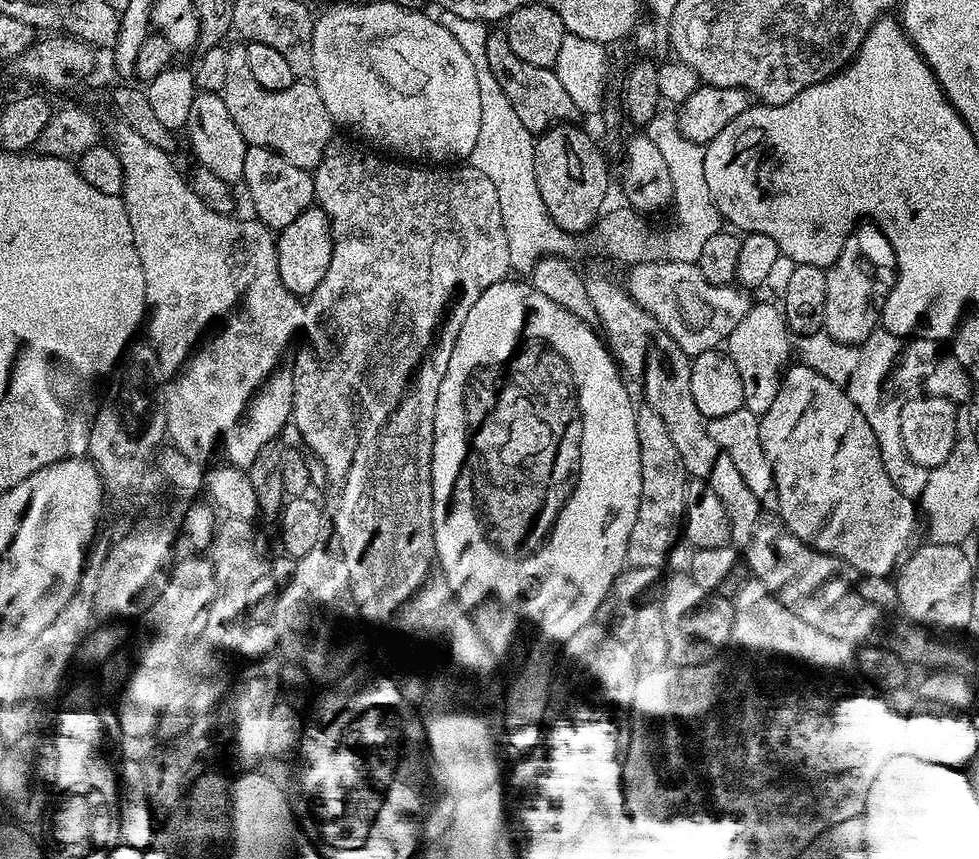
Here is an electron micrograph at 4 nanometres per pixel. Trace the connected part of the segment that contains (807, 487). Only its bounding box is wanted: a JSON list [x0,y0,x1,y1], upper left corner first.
[760,362,918,577]

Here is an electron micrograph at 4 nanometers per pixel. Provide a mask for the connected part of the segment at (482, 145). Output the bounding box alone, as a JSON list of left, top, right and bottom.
[438,10,649,275]

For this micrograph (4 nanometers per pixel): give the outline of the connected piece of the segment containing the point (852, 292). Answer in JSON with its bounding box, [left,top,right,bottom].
[823,250,882,344]

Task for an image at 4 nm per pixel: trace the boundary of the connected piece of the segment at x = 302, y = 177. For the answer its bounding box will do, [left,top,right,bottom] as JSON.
[243,147,316,230]

